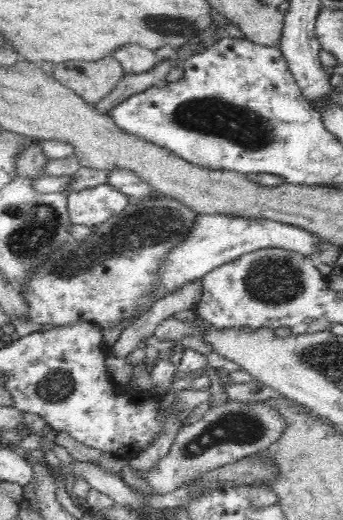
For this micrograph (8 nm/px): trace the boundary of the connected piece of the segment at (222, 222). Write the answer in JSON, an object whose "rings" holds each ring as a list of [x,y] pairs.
{"rings":[[[197,213],[191,224],[190,232],[186,233],[184,240],[174,246],[162,260],[160,268],[156,270],[156,283],[153,284],[152,299],[158,302],[165,300],[182,290],[186,284],[196,283],[198,280],[218,268],[227,264],[242,254],[260,250],[260,248],[286,248],[296,250],[299,254],[311,256],[318,250],[318,244],[322,239],[314,237],[300,228],[280,221],[265,219],[262,217],[233,217],[224,213]]]}

